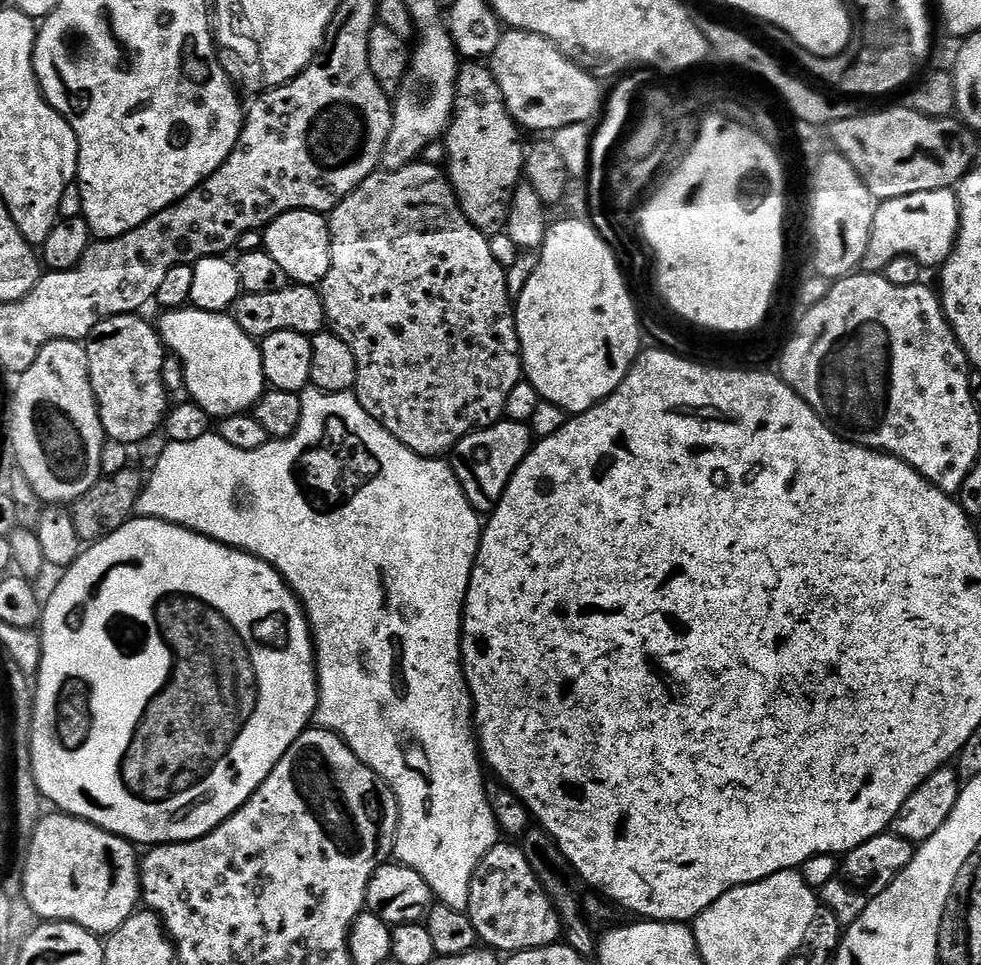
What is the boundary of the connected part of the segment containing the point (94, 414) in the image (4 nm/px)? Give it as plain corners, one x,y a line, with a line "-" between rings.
55,340
50,342
38,354
34,366
30,366
30,370
19,373
17,380
20,381
17,382
16,393
12,396
12,448
16,451
15,467
26,476
26,480
34,488
34,493
45,505
71,506
76,503
78,498
82,498
82,494
86,494
86,490
93,488
102,478
100,463
102,462
102,450
106,443
104,427
100,421
100,408
96,405
96,395
92,389
90,374
88,373
88,349
79,340

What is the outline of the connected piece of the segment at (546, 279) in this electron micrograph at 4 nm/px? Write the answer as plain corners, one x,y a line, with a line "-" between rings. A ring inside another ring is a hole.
560,220
549,227
544,247
539,249
540,257
538,266
535,267
525,289
520,296
515,297
514,311
516,313
516,333
520,339
520,359
522,361
522,372
527,383
538,390
541,400
549,400
554,406
558,406
566,413
579,414
588,412
595,404
602,403
608,395
621,384
626,374
632,369
632,363
636,361
642,351
640,345
640,320
636,317
636,300
634,296
625,294
624,284
620,284
620,272
616,272
616,264
612,264
612,256
608,256
608,248
604,248
603,235
595,232
584,220

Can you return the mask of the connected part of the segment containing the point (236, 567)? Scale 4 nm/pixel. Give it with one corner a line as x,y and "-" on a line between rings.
133,518
126,521
114,534
104,540
89,544
81,551
80,557
63,573
64,576
56,584
52,597
47,597
42,608
42,658
40,670
34,680
33,722
31,732
31,767
33,778
40,788
40,795
49,804
69,816
79,816
81,820
89,820
92,824
122,836
125,840
135,842
140,846
155,846
157,844
187,844
190,840
202,838
208,832
214,831
222,822
226,822
245,802
252,797
266,782
266,778
278,766
278,762
290,750
290,746
313,723
316,715
316,703
320,700
320,685
316,683
316,649
312,643
312,630
308,626
308,618
296,595
289,588
284,577
277,574
265,560
259,560
248,552
238,548
230,548
227,544
219,544
208,536
201,536
190,528
179,528
177,524
167,524
165,520
150,520

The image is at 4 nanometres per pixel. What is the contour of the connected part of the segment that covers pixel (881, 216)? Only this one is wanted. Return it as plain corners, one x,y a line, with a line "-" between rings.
952,188
922,190
902,198
890,198
877,203
870,246
866,246
863,271
868,274
883,273
887,264
899,256
914,259
925,269
939,269
954,250
960,234
960,201

